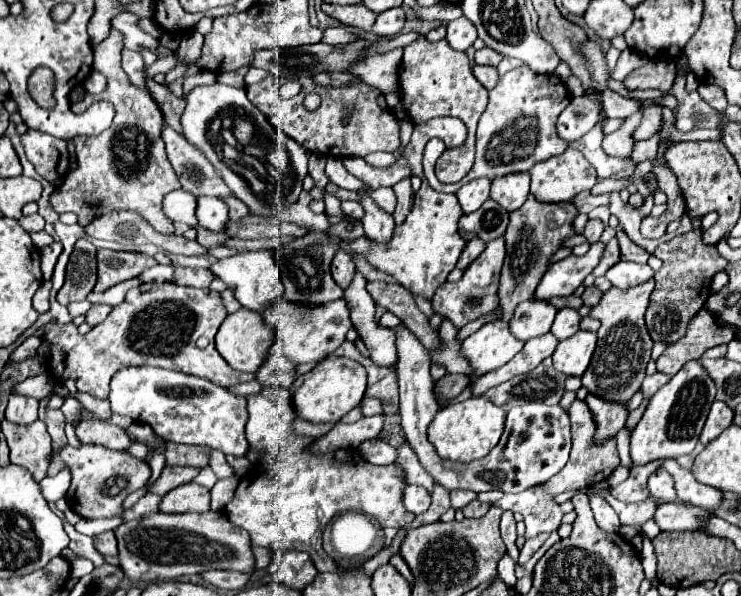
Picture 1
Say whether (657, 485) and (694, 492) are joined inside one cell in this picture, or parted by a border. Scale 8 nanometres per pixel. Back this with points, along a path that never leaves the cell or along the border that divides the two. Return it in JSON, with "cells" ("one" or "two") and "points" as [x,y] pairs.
{"cells":"two","points":[[670,474],[672,475],[673,483],[677,494]]}

